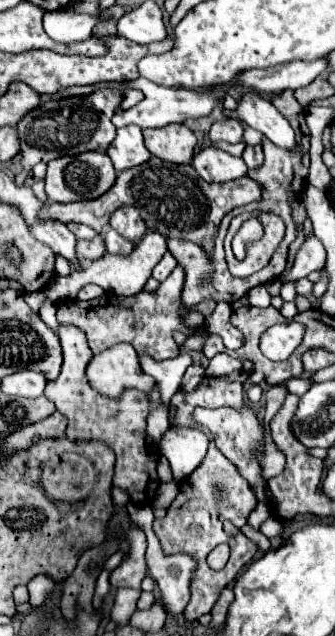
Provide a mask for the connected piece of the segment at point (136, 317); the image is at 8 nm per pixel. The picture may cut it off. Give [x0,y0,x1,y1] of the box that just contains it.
[57,266,189,360]

